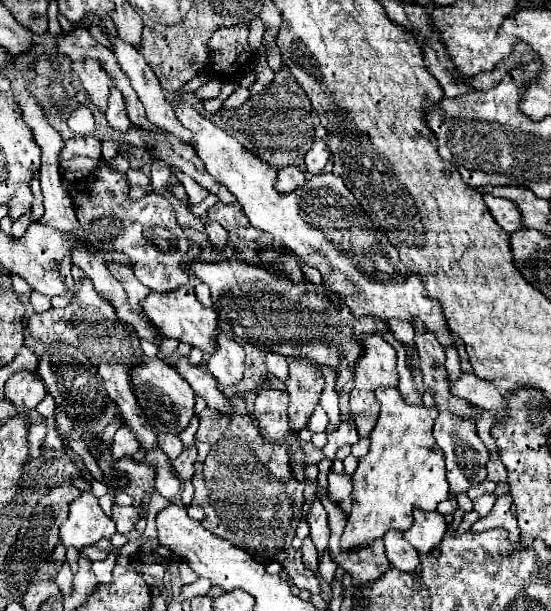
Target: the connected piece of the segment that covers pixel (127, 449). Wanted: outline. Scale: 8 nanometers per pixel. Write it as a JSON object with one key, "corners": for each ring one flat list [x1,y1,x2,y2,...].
{"corners":[[123,424,115,436,113,436,113,448,111,448,111,454,113,458,125,458,125,456,131,456,139,450,139,442,135,438,135,432]]}

